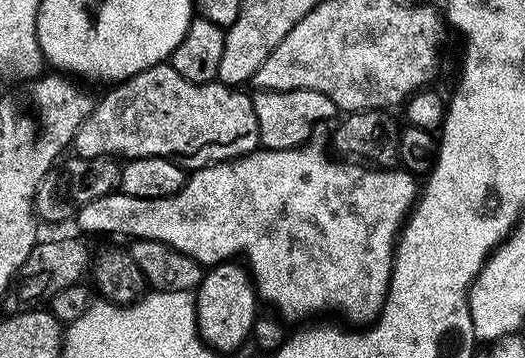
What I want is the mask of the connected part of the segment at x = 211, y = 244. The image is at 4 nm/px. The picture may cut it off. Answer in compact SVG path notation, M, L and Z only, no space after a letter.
M310 140L305 143L303 146L296 146L295 148L287 148L286 150L266 150L264 148L258 148L253 151L251 154L246 154L243 158L232 158L230 162L216 162L214 166L204 166L203 168L199 168L198 170L192 171L186 177L185 183L183 184L183 188L179 192L175 192L171 196L163 196L162 198L144 198L143 196L127 196L126 194L122 194L120 192L114 192L108 194L107 196L99 196L95 200L91 200L87 204L83 204L79 207L75 214L75 223L77 222L77 226L82 230L80 233L82 235L85 234L122 234L123 237L129 238L128 240L155 240L156 242L162 242L163 244L167 244L171 248L175 248L179 252L183 252L187 256L191 256L197 262L200 262L202 266L208 268L210 266L215 266L219 262L227 262L230 260L240 259L242 256L240 254L245 254L245 258L243 257L244 265L247 267L252 280L253 285L257 287L260 297L263 299L264 305L265 302L269 306L274 306L276 313L280 315L282 319L286 323L290 322L301 322L304 323L306 320L304 318L309 318L312 314L317 314L320 310L334 310L337 314L342 314L343 317L346 318L344 321L349 324L369 324L376 319L377 315L381 313L381 309L383 308L383 304L385 303L385 297L389 295L389 281L391 280L391 276L393 275L393 260L395 257L395 251L397 248L397 240L398 237L404 227L405 219L409 217L410 214L413 213L413 208L417 204L417 199L419 197L419 182L414 175L410 174L408 170L404 168L370 168L365 164L358 164L353 160L338 160L328 149L324 150L323 147L317 143L317 140Z

